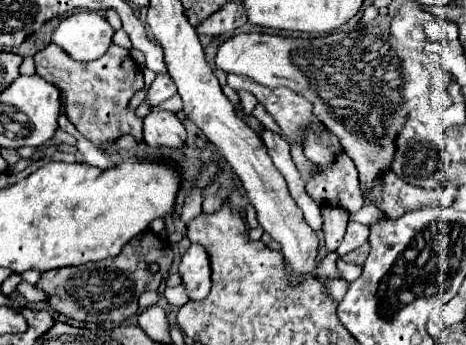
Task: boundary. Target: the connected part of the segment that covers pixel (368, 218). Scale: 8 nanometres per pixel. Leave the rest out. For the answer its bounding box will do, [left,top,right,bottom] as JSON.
[350,205,386,225]

